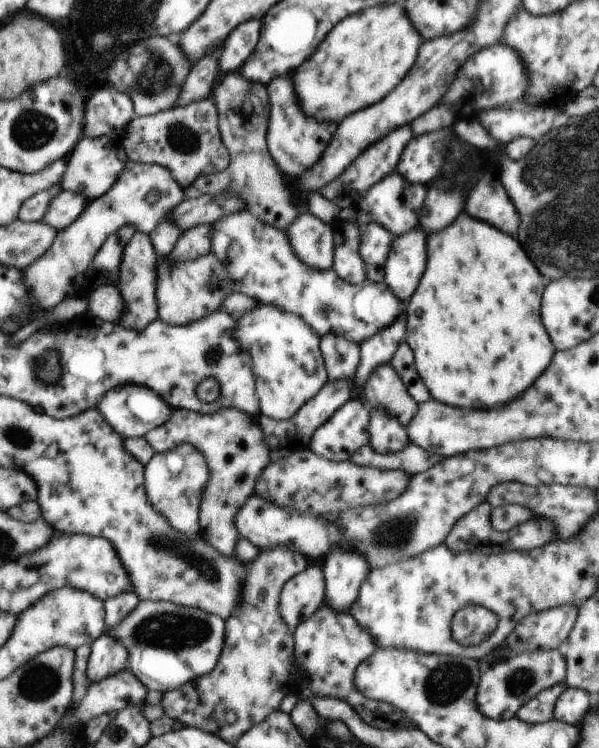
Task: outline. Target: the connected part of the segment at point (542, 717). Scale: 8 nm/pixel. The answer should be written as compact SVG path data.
M556 685L539 692L522 708L518 709L516 717L527 723L545 723L553 718L553 710L566 685Z

